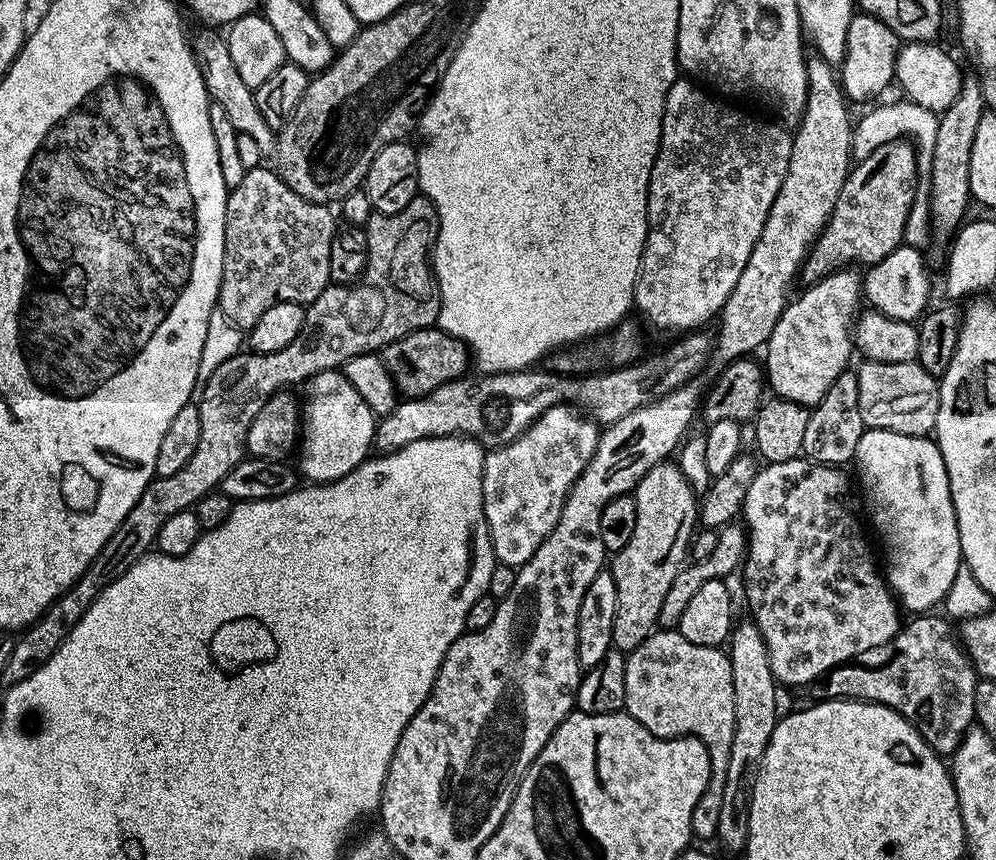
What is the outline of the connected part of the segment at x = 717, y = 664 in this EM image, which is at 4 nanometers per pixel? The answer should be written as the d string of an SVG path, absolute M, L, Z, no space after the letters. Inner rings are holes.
M657 630L626 656L626 702L628 715L646 726L650 734L664 740L677 736L693 736L706 746L712 759L712 777L692 815L692 835L697 841L712 840L718 830L718 817L722 807L722 786L726 786L726 762L730 758L730 742L734 742L734 678L732 661L727 651L710 646L694 646L682 638L678 630Z

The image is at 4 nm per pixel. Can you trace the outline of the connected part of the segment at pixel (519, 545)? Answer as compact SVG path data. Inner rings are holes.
M557 406L543 412L521 436L514 438L506 446L491 449L485 455L482 470L484 517L488 523L492 553L499 563L517 569L531 558L538 546L542 546L554 526L558 526L566 498L582 470L586 470L599 441L597 425L587 415L568 406Z

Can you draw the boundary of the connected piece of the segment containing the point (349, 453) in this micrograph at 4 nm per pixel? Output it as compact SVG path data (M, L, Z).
M328 369L326 371L319 372L314 375L308 381L305 381L304 384L304 396L302 392L302 443L301 450L304 450L304 458L301 464L298 464L299 471L301 475L304 475L309 479L311 483L328 483L330 481L336 481L340 477L344 477L346 474L354 471L358 465L362 464L364 460L369 457L371 453L373 444L375 443L375 435L376 435L376 425L377 419L374 412L372 412L364 399L362 399L361 395L358 394L357 390L354 389L352 383L349 382L348 377L344 375L341 371L337 369Z

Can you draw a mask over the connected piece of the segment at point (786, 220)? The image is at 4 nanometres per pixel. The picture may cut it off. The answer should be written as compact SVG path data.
M824 56L807 57L808 65L806 66L806 74L808 75L808 101L804 107L804 115L800 117L794 128L792 137L792 153L790 154L790 166L786 170L786 178L782 182L782 186L778 190L778 198L774 198L774 206L770 206L770 214L766 218L766 226L762 226L762 234L758 238L758 242L754 246L754 250L750 254L750 258L746 262L746 266L742 270L742 274L738 274L738 282L734 286L734 290L730 294L730 298L726 298L724 307L718 313L718 321L720 320L720 333L714 336L714 347L710 352L710 360L718 364L717 366L725 366L731 364L734 360L747 357L752 354L755 348L763 349L767 345L770 334L774 330L774 326L779 322L781 314L784 312L786 305L789 303L790 295L788 296L788 287L792 284L792 279L796 276L796 271L800 268L800 263L804 260L804 255L809 255L810 246L815 245L820 239L820 233L824 231L824 227L828 225L828 219L832 216L834 206L838 202L838 194L842 190L844 180L848 177L850 171L850 149L852 146L852 133L854 120L848 117L849 101L846 99L844 89L840 87L837 69L834 64L831 64Z

